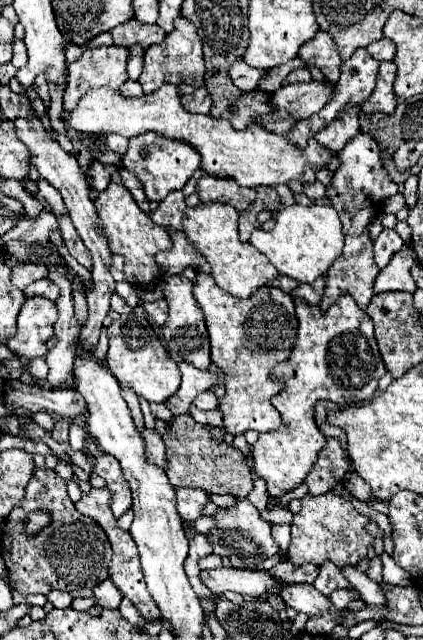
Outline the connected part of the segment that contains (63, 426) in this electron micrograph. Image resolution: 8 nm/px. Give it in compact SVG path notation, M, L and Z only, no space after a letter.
M57 418L57 420L55 420L55 428L53 428L51 434L53 434L55 440L67 442L67 438L69 438L69 422L63 420L63 418Z

